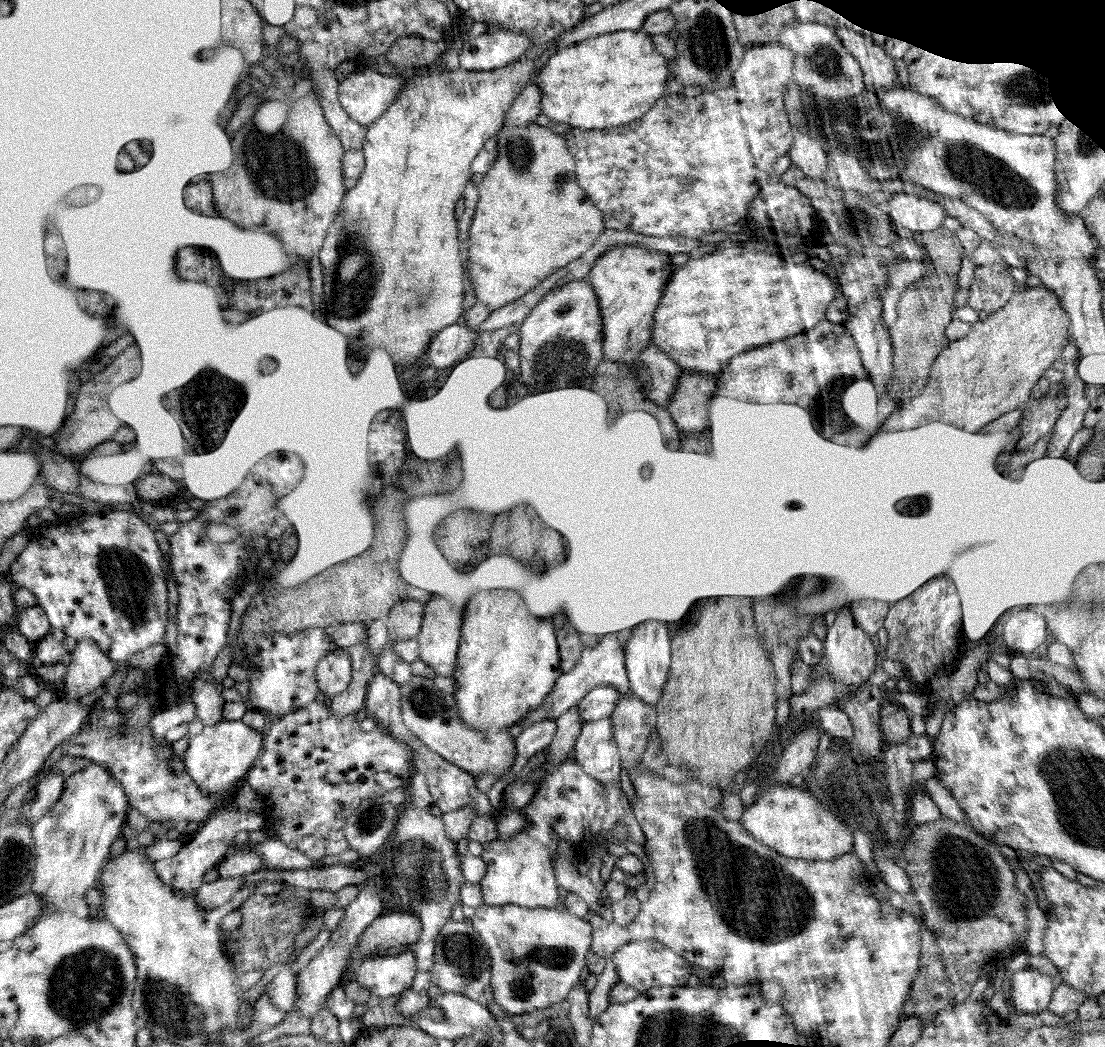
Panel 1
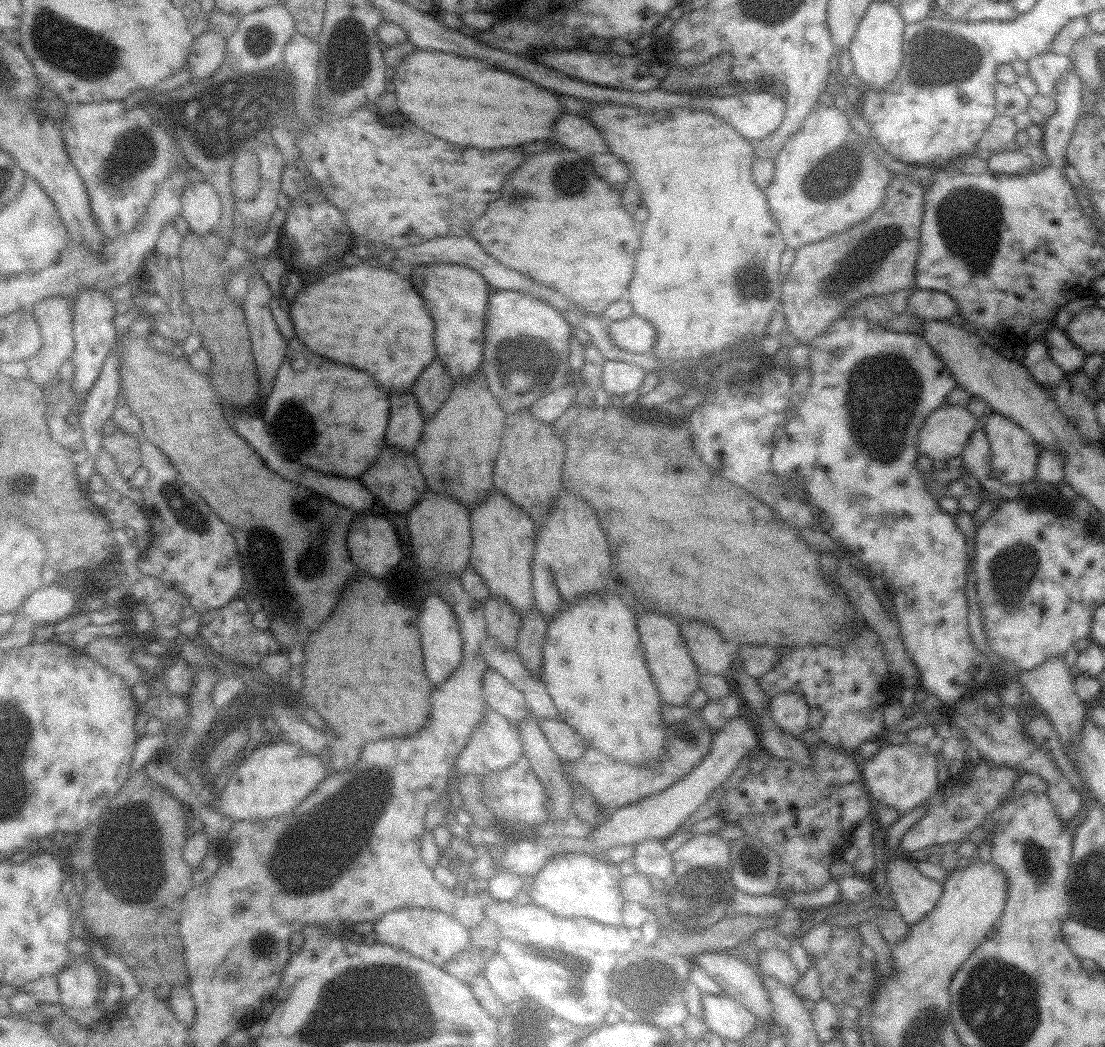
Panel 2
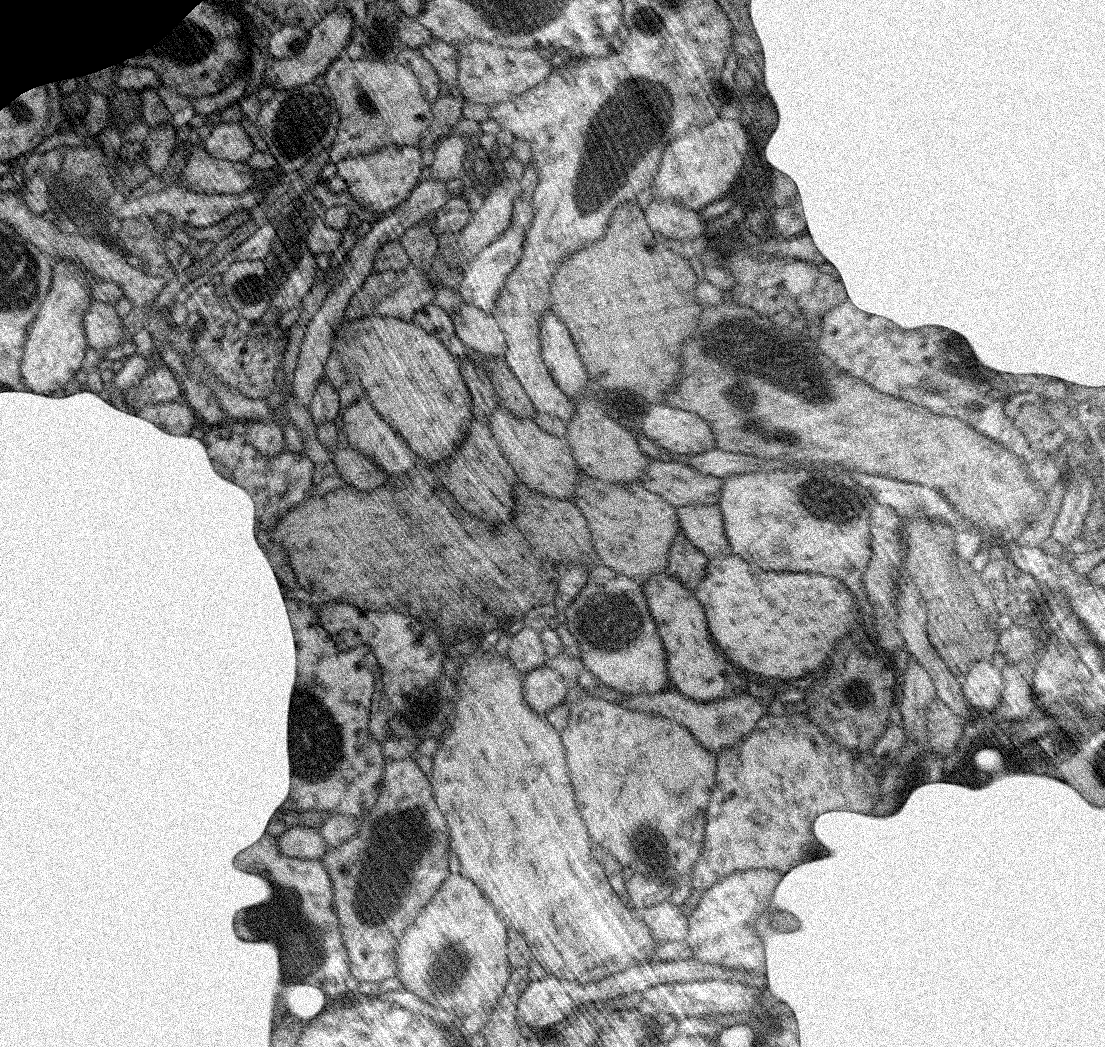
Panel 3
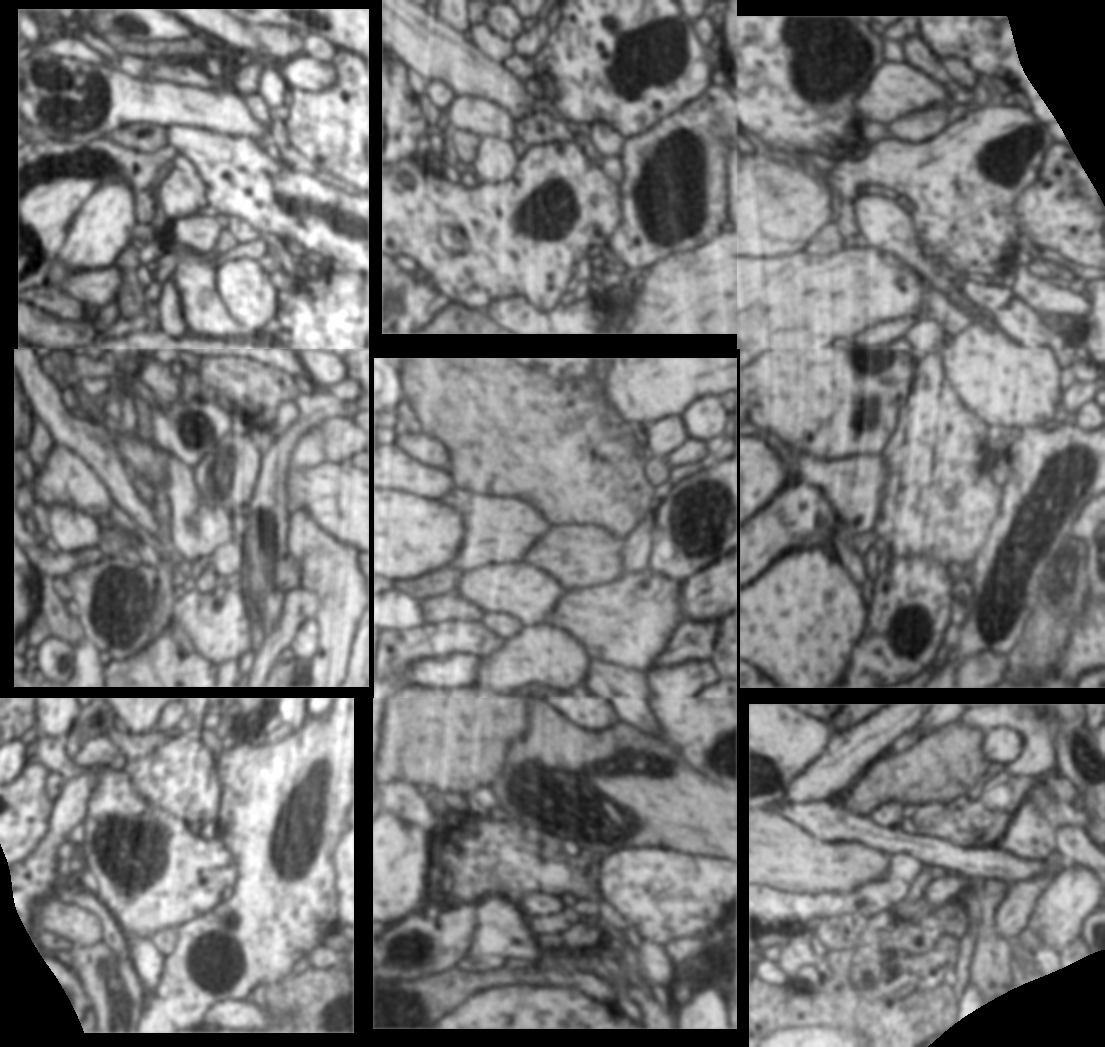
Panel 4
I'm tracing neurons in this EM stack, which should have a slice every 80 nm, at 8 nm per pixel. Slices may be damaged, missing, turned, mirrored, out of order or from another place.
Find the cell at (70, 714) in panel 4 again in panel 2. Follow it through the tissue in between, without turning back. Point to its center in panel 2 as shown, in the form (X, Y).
(652, 1046)

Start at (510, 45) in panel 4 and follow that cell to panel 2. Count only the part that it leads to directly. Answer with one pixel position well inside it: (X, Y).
(1074, 404)

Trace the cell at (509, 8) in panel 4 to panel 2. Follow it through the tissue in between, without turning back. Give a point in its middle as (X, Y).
(1067, 356)

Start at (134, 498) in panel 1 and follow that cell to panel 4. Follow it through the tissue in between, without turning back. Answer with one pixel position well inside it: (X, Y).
(482, 116)

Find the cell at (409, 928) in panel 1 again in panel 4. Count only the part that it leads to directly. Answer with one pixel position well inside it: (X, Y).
(65, 476)

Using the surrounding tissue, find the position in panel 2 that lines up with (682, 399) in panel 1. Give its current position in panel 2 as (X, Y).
(415, 404)

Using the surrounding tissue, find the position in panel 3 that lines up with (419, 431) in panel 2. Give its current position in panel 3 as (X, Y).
(683, 532)

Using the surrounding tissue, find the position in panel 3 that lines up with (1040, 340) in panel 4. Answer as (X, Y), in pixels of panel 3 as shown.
(748, 996)

